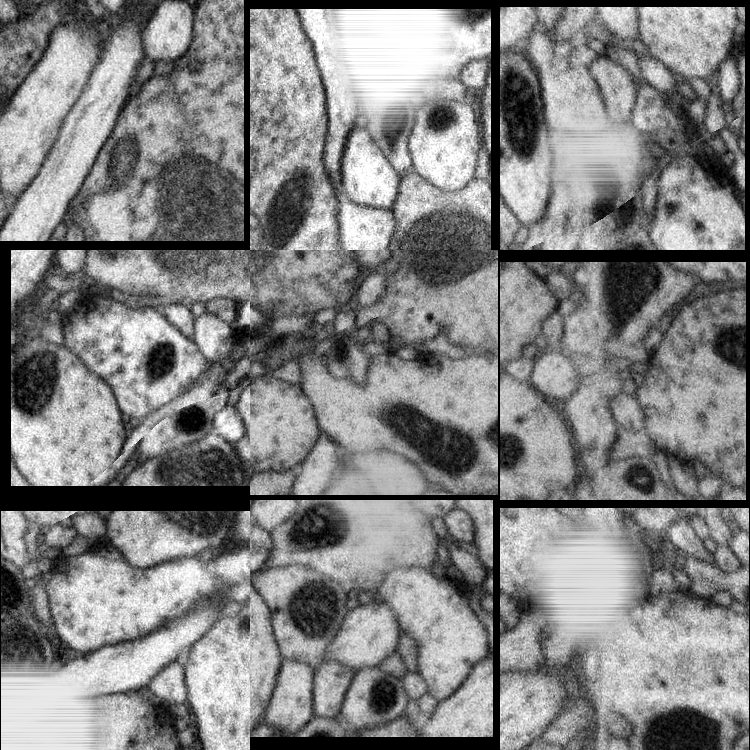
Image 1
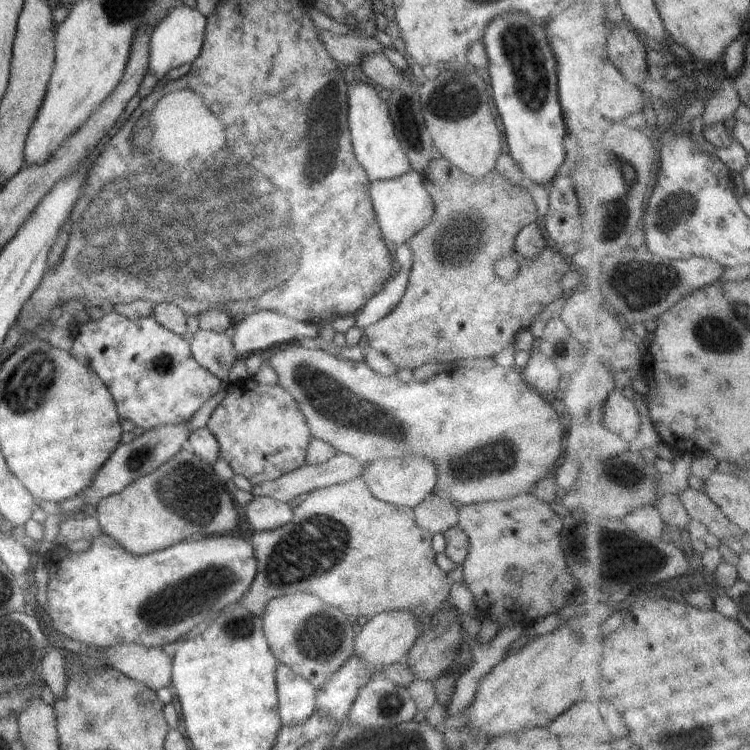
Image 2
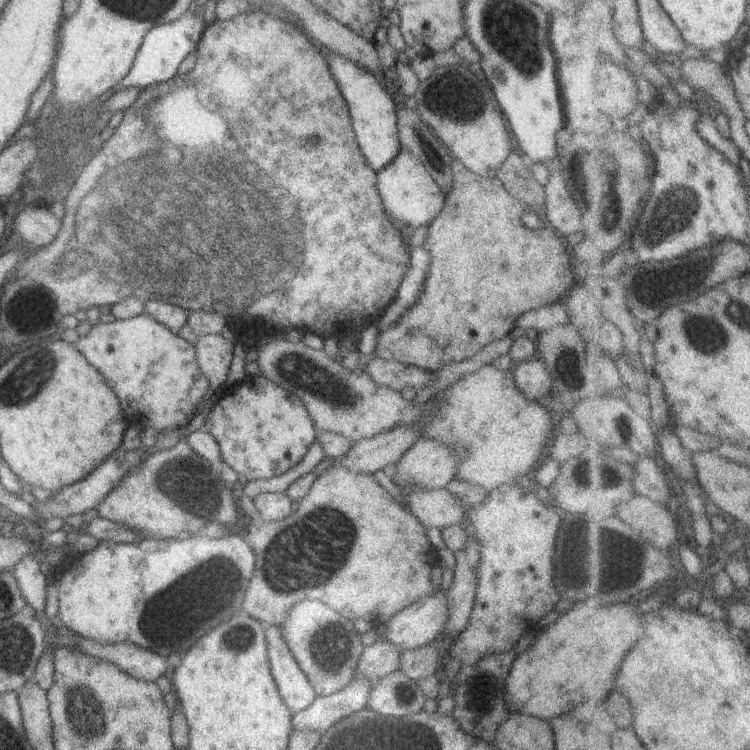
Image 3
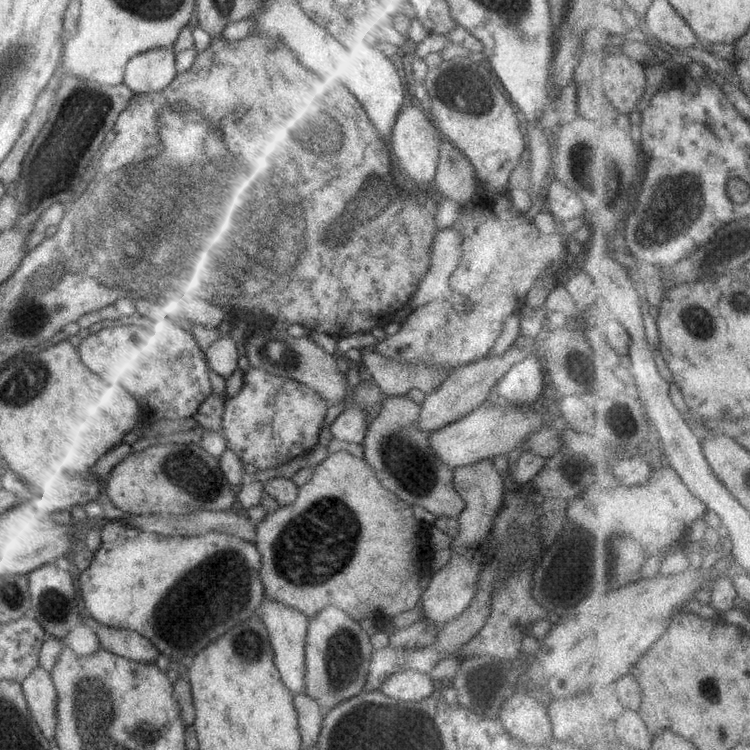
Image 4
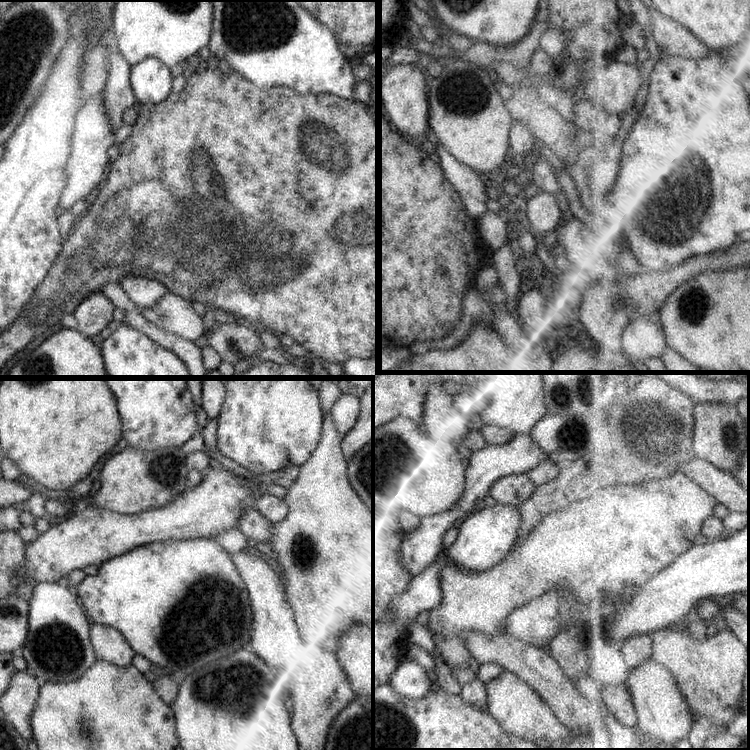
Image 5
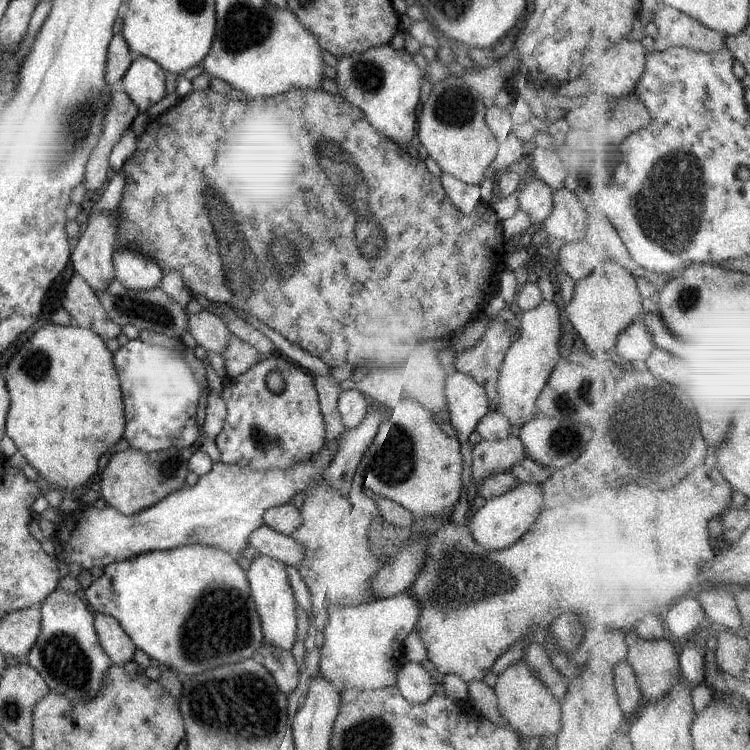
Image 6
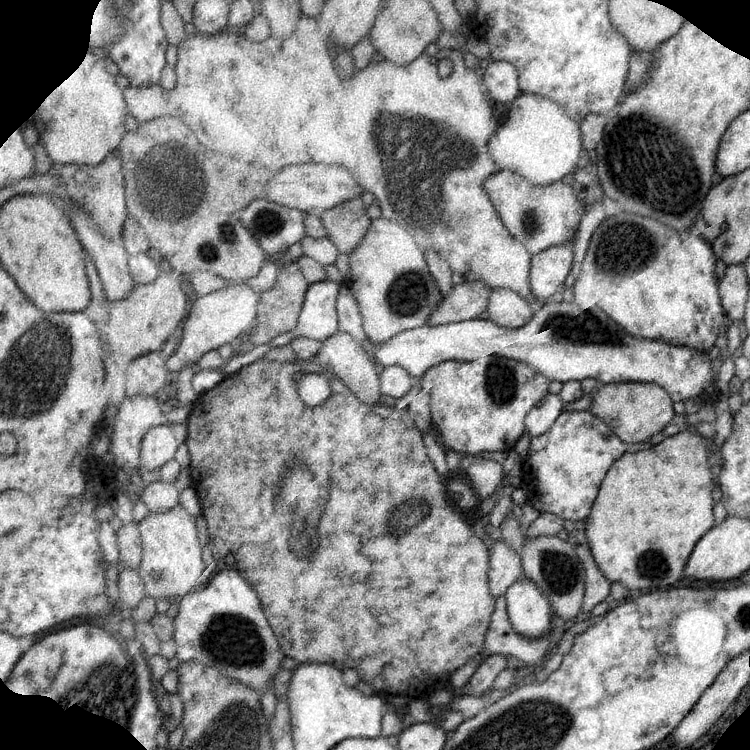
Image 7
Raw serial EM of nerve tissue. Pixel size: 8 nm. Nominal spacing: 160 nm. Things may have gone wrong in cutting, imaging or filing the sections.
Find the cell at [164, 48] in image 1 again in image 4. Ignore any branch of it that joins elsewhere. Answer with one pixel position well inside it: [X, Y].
[150, 72]

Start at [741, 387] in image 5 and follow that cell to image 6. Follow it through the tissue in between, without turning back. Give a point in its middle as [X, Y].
[666, 367]

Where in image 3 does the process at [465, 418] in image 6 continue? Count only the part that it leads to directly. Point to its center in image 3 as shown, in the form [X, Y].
[532, 379]

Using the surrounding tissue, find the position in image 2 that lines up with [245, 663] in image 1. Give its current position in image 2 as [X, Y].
[235, 658]

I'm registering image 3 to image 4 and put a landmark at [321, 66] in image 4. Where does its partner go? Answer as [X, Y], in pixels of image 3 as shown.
[323, 58]

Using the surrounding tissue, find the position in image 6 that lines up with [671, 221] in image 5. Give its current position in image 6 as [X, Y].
[664, 223]

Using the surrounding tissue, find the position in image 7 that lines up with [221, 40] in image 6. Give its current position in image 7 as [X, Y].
[332, 744]

